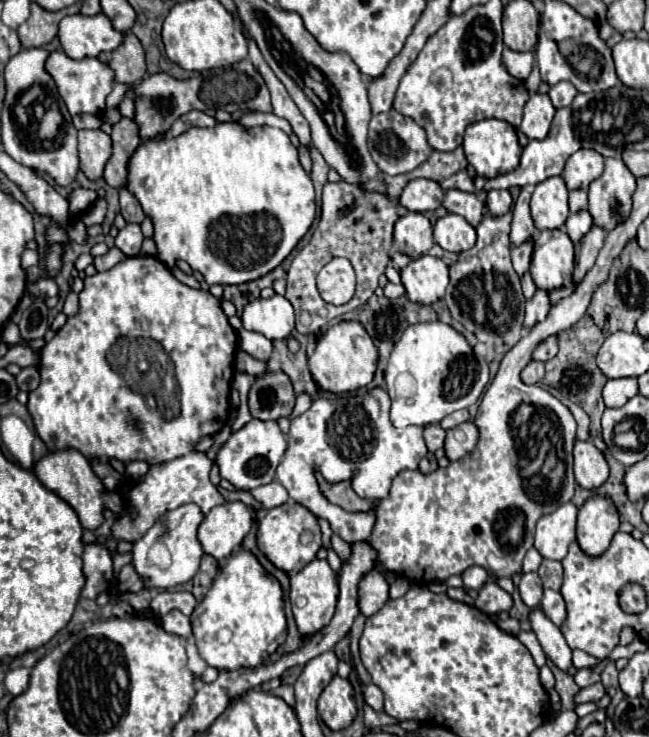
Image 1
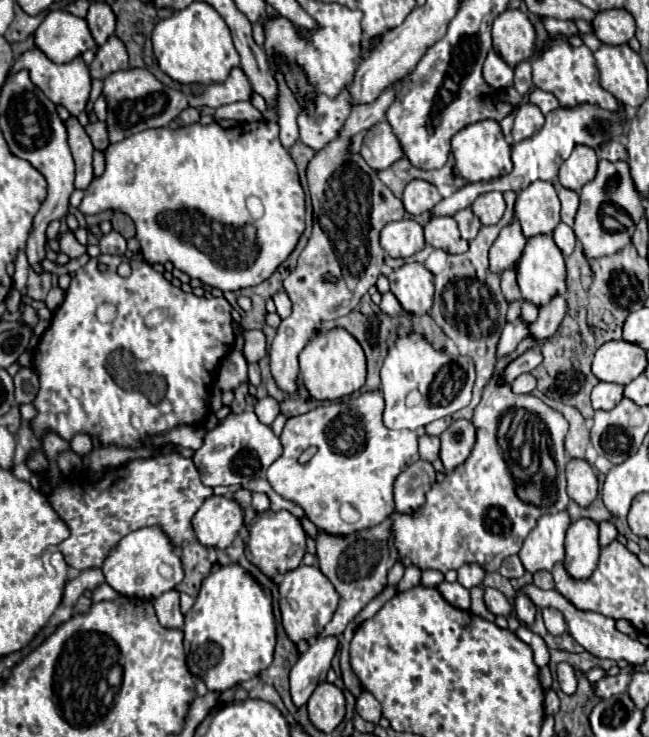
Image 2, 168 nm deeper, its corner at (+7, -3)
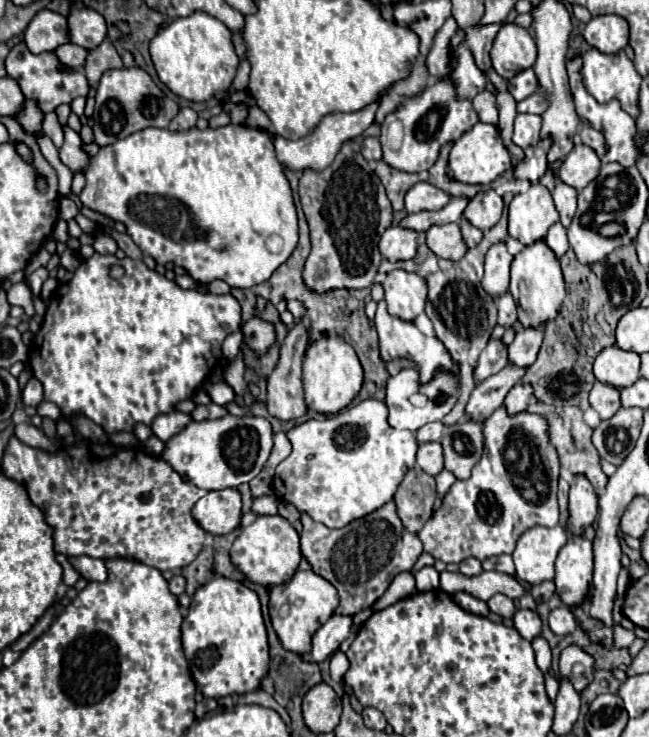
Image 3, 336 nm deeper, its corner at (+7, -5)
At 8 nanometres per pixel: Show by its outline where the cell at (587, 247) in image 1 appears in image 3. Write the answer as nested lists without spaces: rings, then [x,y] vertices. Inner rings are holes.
[[[544,326],[538,328],[520,328],[516,332],[514,342],[508,346],[508,356],[510,362],[516,366],[530,366],[534,364],[538,350],[544,340]]]

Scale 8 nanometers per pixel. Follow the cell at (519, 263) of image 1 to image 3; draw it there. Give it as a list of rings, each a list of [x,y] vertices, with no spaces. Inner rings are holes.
[[[504,294],[504,296],[500,296],[498,300],[496,300],[496,304],[498,304],[498,324],[502,324],[502,326],[512,326],[514,322],[516,322],[516,304],[514,304],[514,298],[512,298],[512,294]]]

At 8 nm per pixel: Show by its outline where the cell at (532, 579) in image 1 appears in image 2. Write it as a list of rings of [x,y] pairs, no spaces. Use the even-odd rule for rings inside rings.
[[[518,596],[516,604],[514,604],[516,616],[520,622],[524,622],[526,626],[534,624],[534,616],[536,616],[536,606],[532,604],[532,600],[528,600],[528,596]]]

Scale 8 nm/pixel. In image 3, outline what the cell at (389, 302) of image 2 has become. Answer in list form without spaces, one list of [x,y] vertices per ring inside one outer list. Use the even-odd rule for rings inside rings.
[[[378,302],[378,312],[376,312],[376,330],[378,330],[378,338],[380,338],[380,354],[384,360],[390,360],[390,358],[410,358],[416,362],[418,370],[420,370],[420,382],[428,382],[432,378],[432,374],[436,372],[438,366],[442,368],[448,368],[448,370],[458,370],[456,362],[450,358],[448,350],[444,348],[442,342],[438,342],[436,338],[428,338],[424,336],[416,326],[414,322],[404,322],[392,314],[388,314],[388,308],[386,308],[386,302]]]

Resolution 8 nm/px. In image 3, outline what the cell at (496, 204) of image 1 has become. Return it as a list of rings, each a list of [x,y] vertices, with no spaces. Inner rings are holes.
[[[486,190],[486,192],[480,192],[474,198],[470,198],[470,202],[464,210],[464,218],[470,220],[476,228],[488,230],[500,220],[502,208],[504,208],[502,198],[494,190]]]

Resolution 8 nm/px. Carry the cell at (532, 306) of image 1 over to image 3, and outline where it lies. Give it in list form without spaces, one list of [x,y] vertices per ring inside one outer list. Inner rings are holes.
[[[490,340],[484,352],[480,354],[478,366],[474,370],[476,382],[482,382],[488,376],[500,372],[506,364],[508,364],[508,346],[502,340]]]

